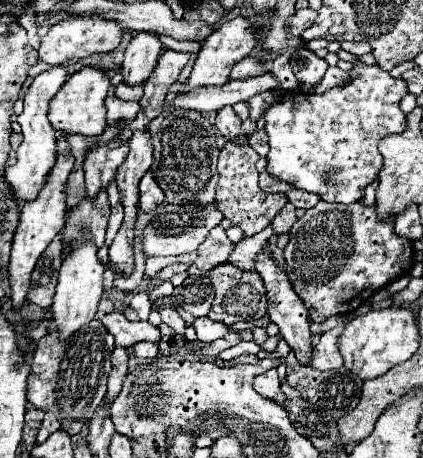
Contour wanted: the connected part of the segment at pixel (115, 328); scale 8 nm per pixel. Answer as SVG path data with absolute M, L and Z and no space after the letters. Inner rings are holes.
M111 312L105 314L103 318L105 328L115 336L115 344L129 348L135 346L141 340L159 344L161 342L161 330L157 326L153 326L151 322L129 322L121 312Z

